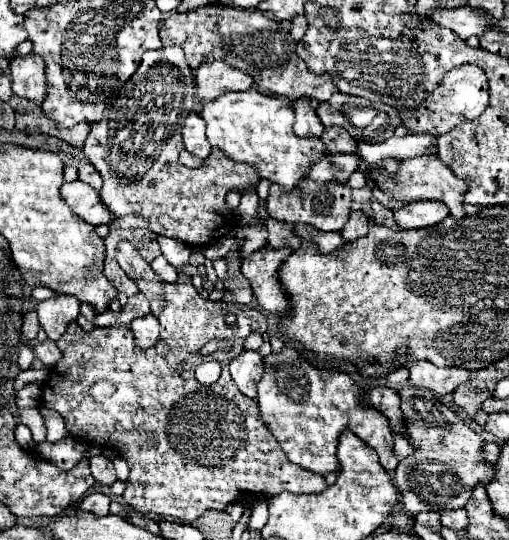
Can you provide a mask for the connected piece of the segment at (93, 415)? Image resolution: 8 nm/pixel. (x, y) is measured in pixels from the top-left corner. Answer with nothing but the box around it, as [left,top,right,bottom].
[40,240,328,522]

